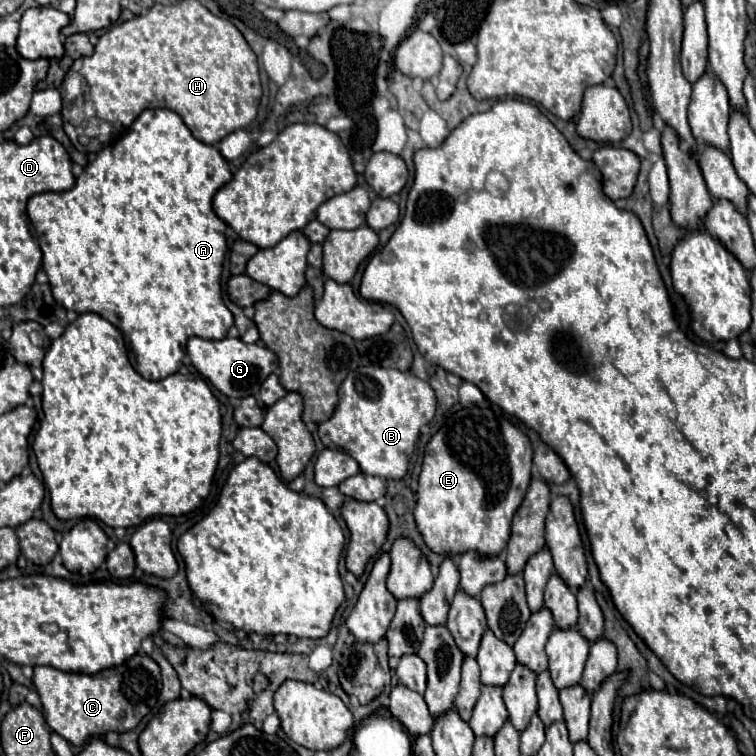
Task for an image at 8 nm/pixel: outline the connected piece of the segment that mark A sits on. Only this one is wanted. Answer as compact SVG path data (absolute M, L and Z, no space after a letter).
M146 109L130 127L130 131L118 139L112 145L106 145L96 159L84 167L84 173L76 179L76 185L70 191L60 191L60 193L38 193L30 197L28 201L28 219L34 225L34 231L40 241L40 249L44 253L42 257L42 267L50 279L52 295L54 299L64 307L72 309L76 313L98 313L104 319L108 319L112 325L116 325L122 335L126 337L128 351L130 351L130 363L132 367L144 377L144 379L164 379L172 373L176 373L182 367L184 361L184 351L186 341L190 337L202 337L202 339L224 339L228 329L234 325L234 317L230 309L222 301L222 289L220 289L220 275L222 275L222 263L226 255L226 223L214 213L212 209L212 197L214 193L232 179L228 161L220 155L220 151L212 145L200 143L194 139L190 129L184 125L178 113L170 109Z

